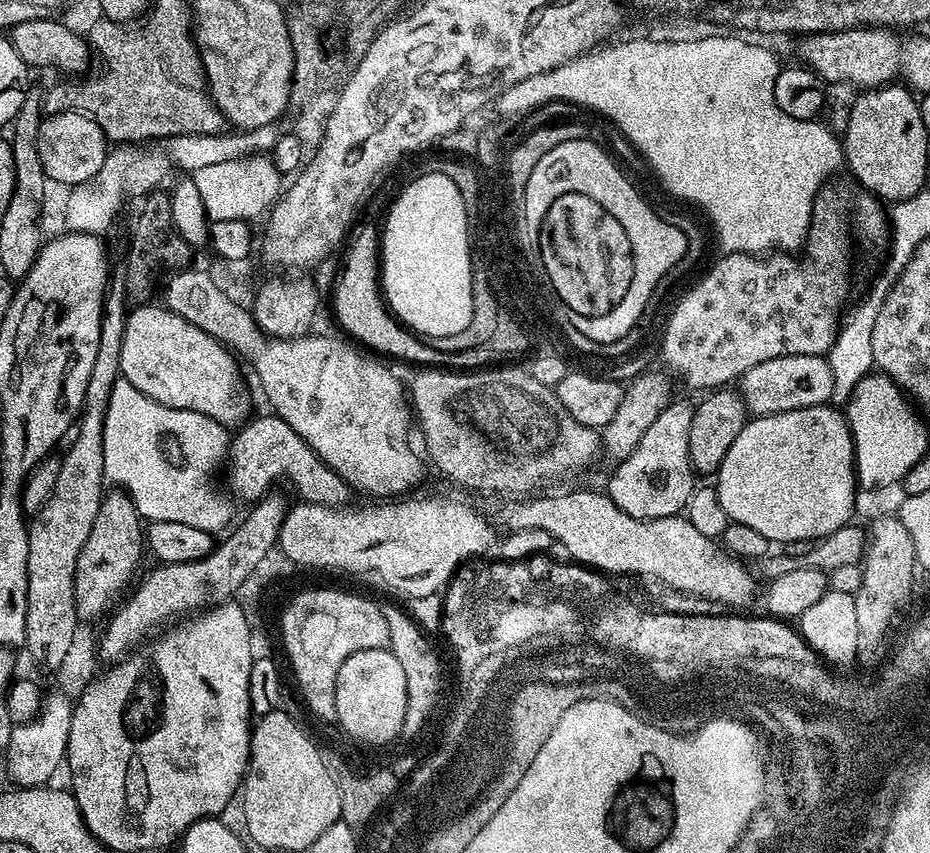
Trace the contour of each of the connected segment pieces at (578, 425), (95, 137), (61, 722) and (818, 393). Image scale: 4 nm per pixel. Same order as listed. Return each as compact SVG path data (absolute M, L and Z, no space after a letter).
M500 367L472 370L467 374L460 370L420 370L412 388L410 384L410 404L424 435L423 451L426 456L428 451L427 459L430 462L432 459L442 475L476 492L532 494L539 489L536 488L539 484L567 472L576 472L586 467L596 455L601 455L601 433L590 426L582 426L582 422L558 402L553 389L542 386L531 371Z
M59 112L41 121L37 150L47 179L56 179L69 185L86 183L94 180L102 168L106 137L98 122L94 122L83 112Z
M53 690L46 696L42 711L35 720L28 724L17 724L13 727L12 738L8 743L8 772L16 779L15 783L22 788L44 786L48 780L65 763L68 754L68 739L74 709L74 700L67 691Z
M794 354L770 358L746 370L746 374L738 381L738 391L744 397L744 403L748 405L751 415L757 417L828 404L832 400L835 385L836 374L833 365L824 356Z

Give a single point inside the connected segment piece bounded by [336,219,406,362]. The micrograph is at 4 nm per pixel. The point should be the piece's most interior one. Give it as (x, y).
(359, 312)

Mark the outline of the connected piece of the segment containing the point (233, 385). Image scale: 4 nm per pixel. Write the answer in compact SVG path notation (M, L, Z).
M152 302L142 304L127 313L125 333L122 334L120 376L159 404L206 414L229 430L243 425L249 419L250 413L248 396L244 393L243 382L240 381L240 368L236 365L237 357L209 332L203 332L198 326L186 322L186 318L169 312L167 307L155 308L154 305Z

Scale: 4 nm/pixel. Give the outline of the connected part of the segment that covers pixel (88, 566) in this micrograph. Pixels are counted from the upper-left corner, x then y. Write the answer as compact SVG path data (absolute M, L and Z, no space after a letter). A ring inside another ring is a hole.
M123 490L109 491L103 497L90 536L78 555L77 570L74 572L74 598L81 621L94 622L92 620L98 619L104 611L107 613L117 603L116 592L124 587L127 589L133 583L132 575L140 564L140 555L145 555L145 552L145 529L134 502Z

